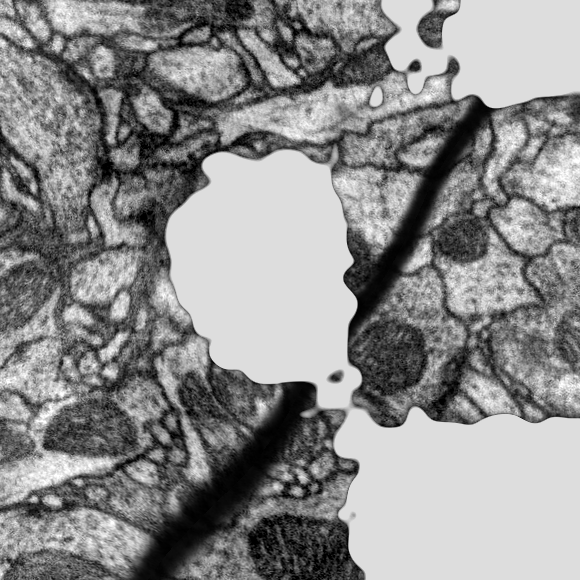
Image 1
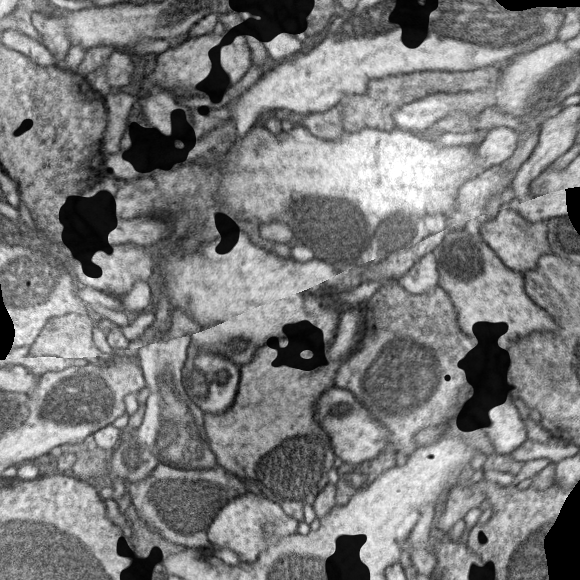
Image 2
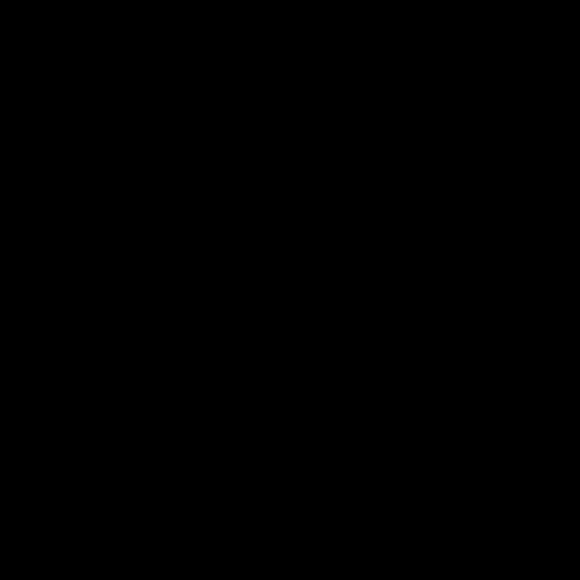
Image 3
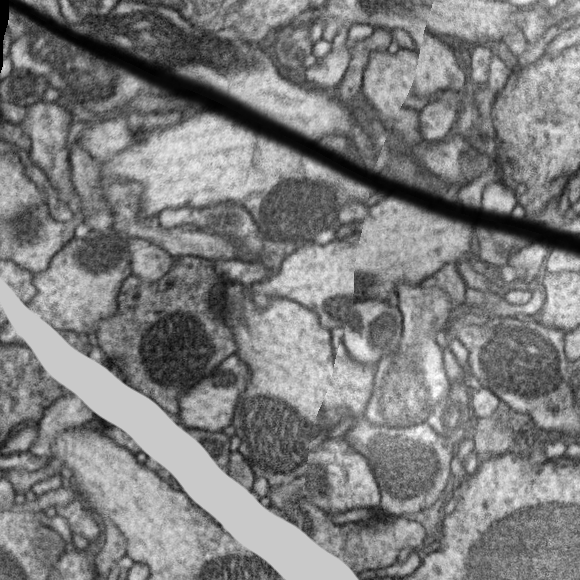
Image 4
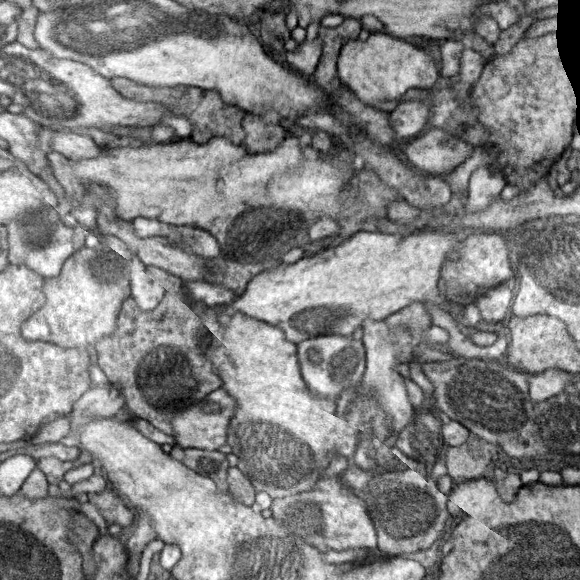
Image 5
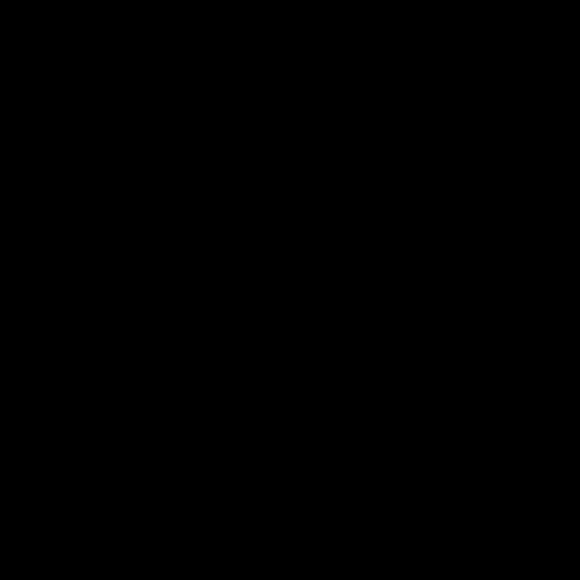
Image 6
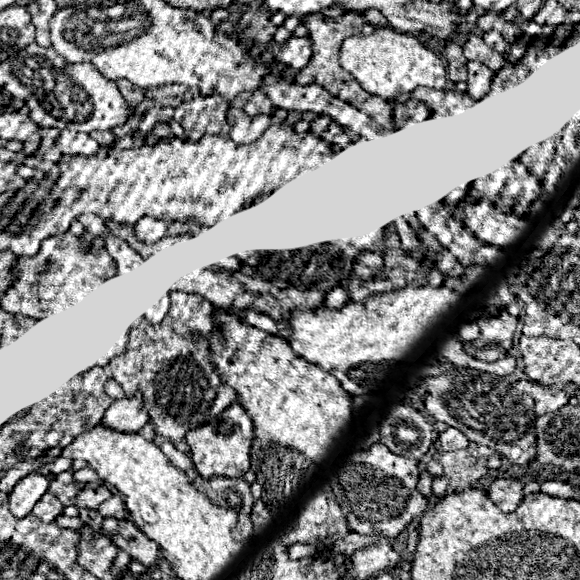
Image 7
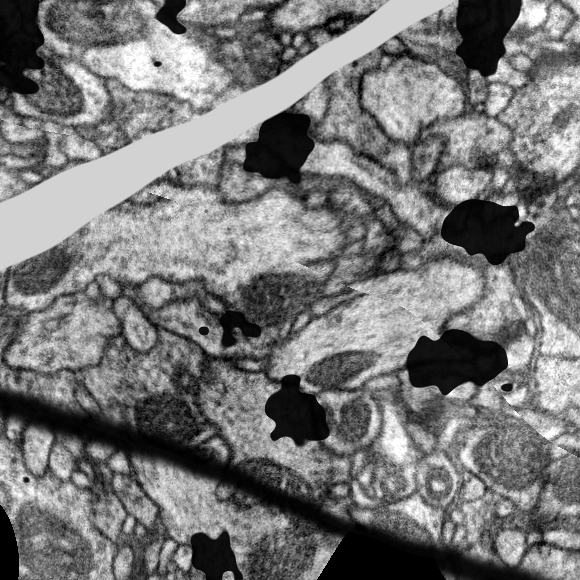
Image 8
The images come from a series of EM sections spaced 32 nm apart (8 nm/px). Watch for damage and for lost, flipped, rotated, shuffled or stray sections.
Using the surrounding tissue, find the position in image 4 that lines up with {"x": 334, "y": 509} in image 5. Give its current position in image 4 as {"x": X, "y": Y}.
{"x": 339, "y": 468}

